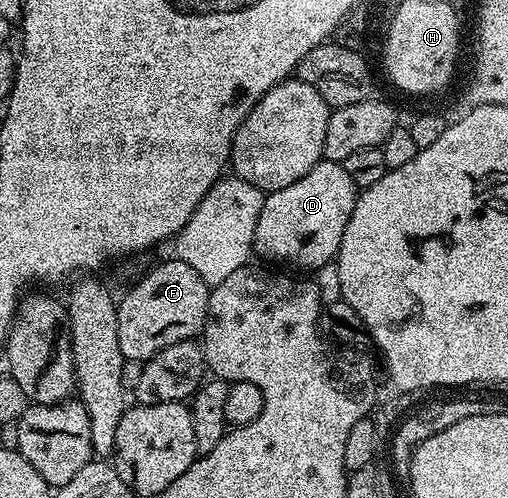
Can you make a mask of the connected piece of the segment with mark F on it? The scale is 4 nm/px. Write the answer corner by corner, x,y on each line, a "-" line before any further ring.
170,259
162,265
157,265
142,281
137,281
129,289
129,294
125,298
120,298
117,306
117,322
119,323
119,351
127,361
146,362
154,357
163,347
171,347
171,343
188,341
196,338
204,330
205,315
209,311
210,286
195,275
192,267
187,267
187,263

